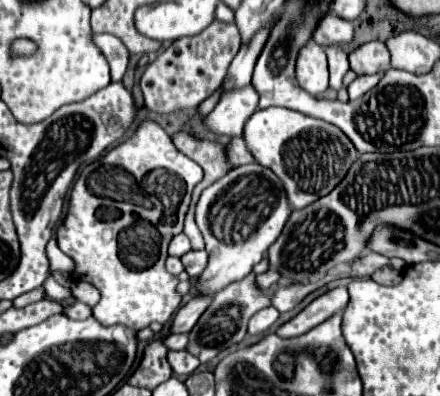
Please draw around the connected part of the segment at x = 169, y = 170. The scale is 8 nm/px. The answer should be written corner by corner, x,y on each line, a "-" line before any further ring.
150,121
142,123
128,141
120,143
118,147
108,151
98,161
86,165
78,173
70,193
68,213
56,237
58,247
76,263
72,277
98,287
102,299
94,307
94,317
102,325
120,323
132,327
134,331
140,331
144,327
150,327
150,323
154,321
166,325
180,309
182,295
176,291
180,279
178,275
166,271
168,243
176,233
182,231
192,189
200,179
200,167
176,149
176,145
162,127

